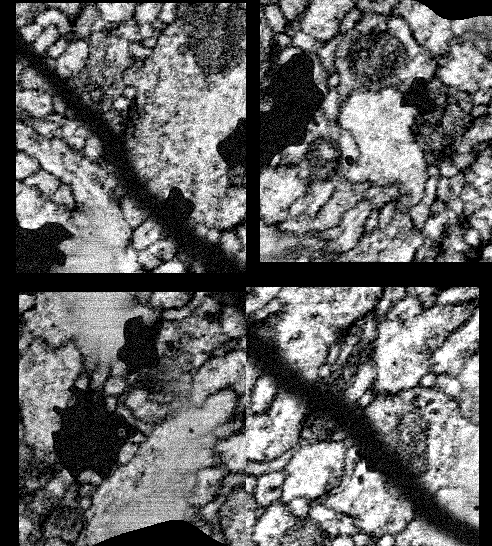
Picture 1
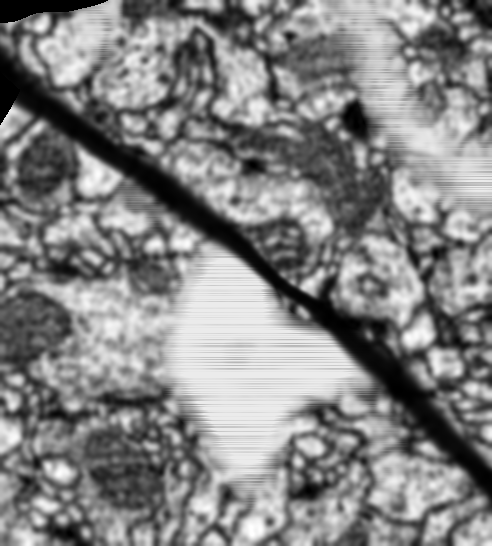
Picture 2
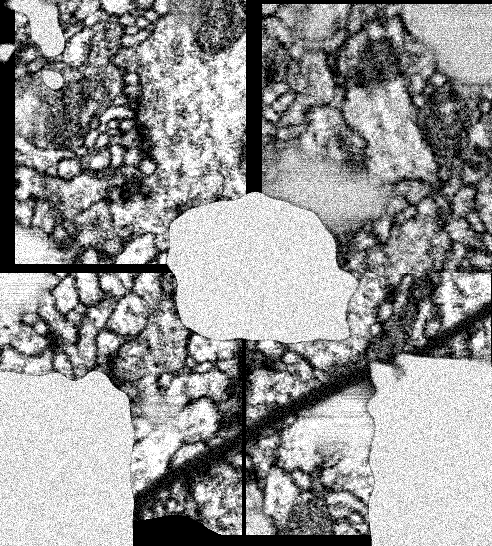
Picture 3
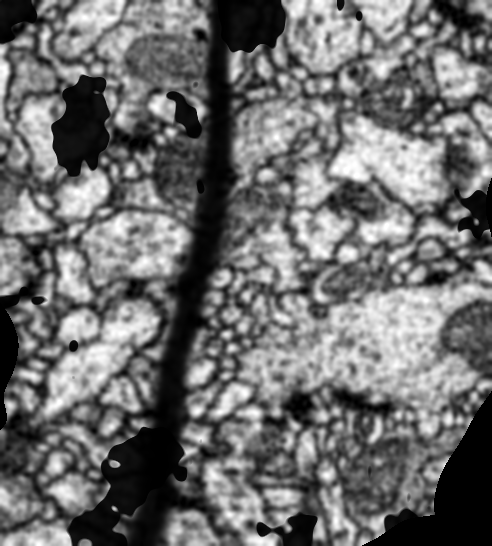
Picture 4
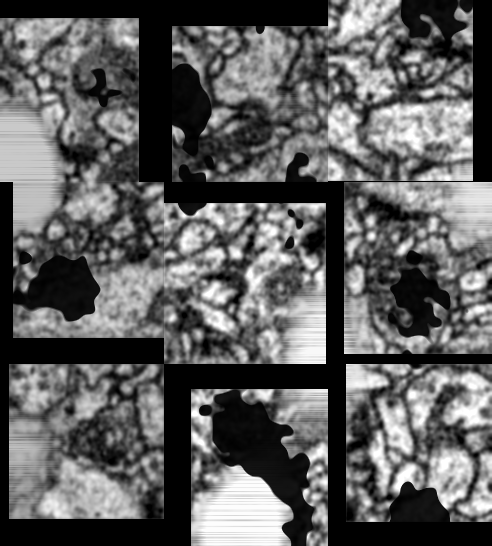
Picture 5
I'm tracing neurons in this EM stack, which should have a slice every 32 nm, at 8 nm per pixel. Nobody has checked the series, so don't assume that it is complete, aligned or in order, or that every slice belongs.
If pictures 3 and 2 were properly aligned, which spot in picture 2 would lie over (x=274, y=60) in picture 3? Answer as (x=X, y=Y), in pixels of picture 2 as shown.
(x=52, y=269)

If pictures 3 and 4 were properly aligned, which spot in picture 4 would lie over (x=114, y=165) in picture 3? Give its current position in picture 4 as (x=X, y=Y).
(x=327, y=427)

